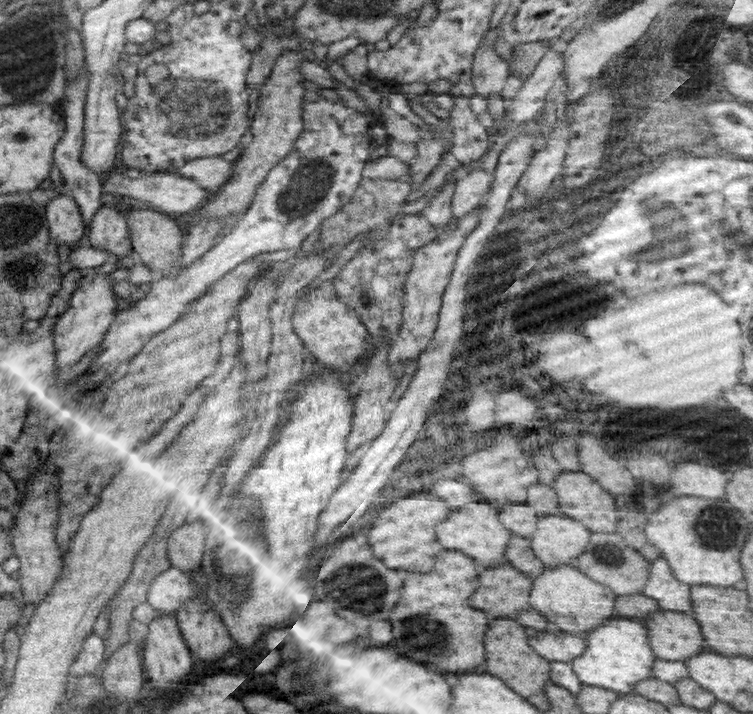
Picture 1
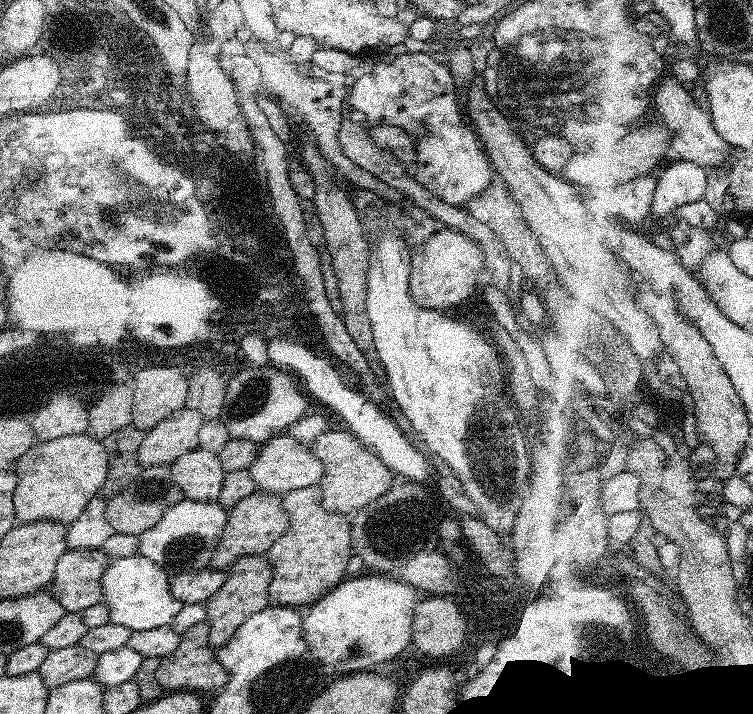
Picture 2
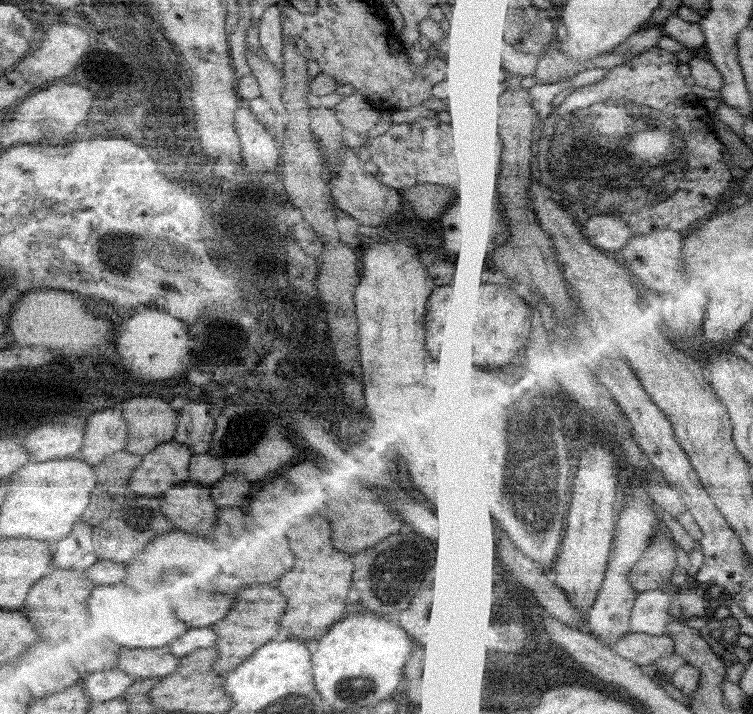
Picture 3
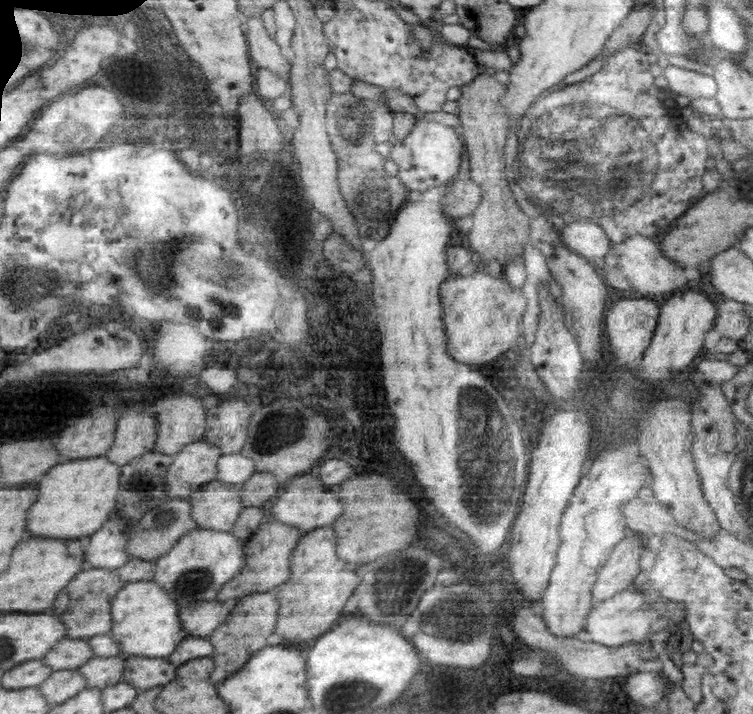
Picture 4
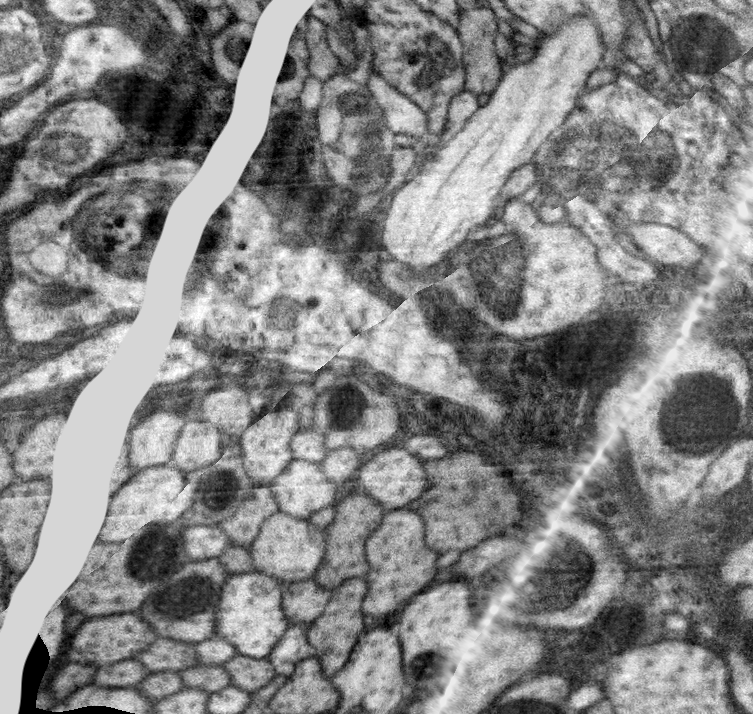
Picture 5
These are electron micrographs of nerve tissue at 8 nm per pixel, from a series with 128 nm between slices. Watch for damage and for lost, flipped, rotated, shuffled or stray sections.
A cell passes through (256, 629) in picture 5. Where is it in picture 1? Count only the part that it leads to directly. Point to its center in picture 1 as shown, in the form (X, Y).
(616, 655)

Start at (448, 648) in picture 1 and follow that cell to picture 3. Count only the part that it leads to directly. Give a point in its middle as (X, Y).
(318, 595)

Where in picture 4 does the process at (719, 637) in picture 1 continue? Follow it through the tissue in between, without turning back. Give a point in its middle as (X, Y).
(42, 567)

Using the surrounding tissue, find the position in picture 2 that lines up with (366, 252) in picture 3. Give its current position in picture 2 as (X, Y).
(364, 197)

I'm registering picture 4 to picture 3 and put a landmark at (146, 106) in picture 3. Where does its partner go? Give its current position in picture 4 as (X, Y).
(159, 111)

